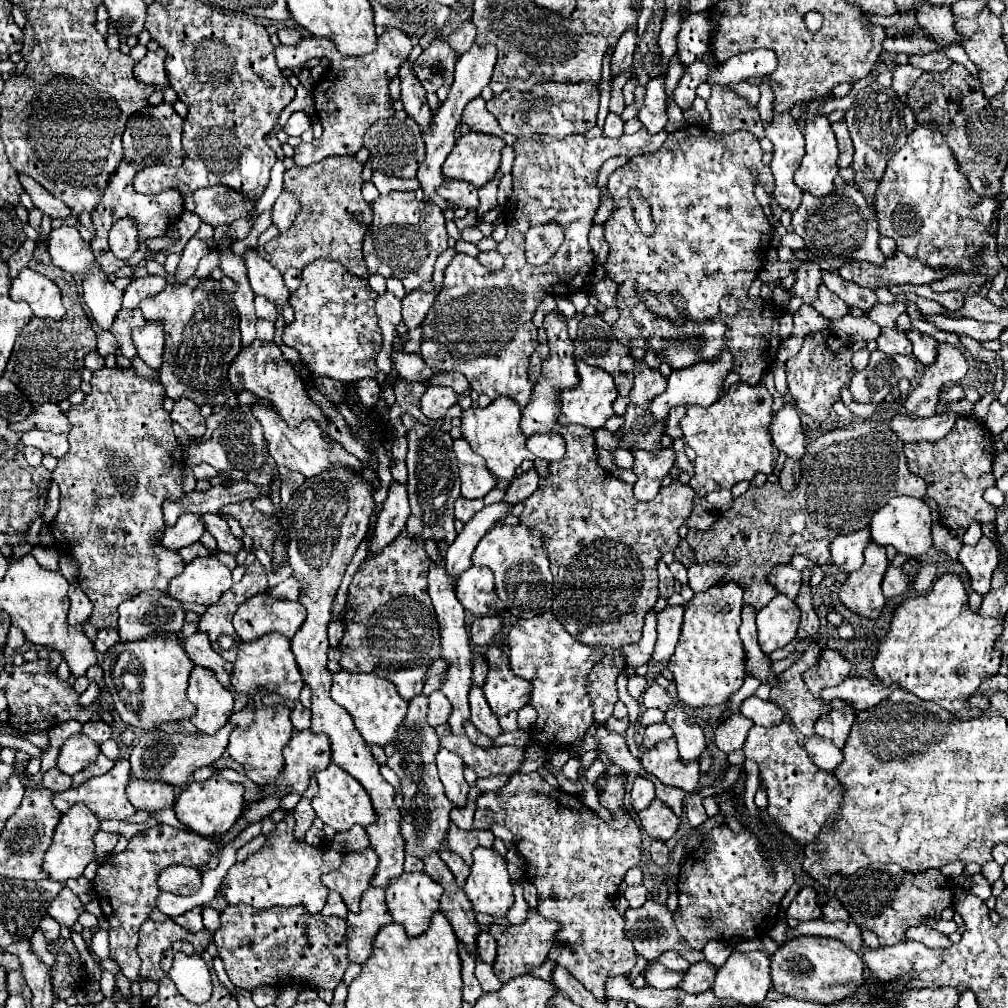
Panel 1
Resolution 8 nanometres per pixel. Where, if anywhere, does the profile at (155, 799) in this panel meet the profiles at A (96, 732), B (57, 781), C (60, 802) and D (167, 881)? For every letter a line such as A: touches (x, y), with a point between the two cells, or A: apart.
A: apart
B: apart
C: touches (127, 794)
D: apart

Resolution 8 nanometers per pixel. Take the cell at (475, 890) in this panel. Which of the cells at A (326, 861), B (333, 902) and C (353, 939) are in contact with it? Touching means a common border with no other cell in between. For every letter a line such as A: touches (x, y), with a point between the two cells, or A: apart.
A: apart
B: apart
C: apart

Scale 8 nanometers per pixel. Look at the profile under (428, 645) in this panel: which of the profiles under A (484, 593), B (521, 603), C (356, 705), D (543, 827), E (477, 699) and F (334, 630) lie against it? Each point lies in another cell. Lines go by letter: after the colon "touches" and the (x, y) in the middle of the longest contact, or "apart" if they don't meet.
A: apart
B: apart
C: touches (379, 677)
D: apart
E: apart
F: touches (343, 632)

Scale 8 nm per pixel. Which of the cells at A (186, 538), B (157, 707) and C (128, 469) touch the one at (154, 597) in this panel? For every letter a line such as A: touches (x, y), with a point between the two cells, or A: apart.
A: apart
B: touches (150, 635)
C: touches (132, 597)

